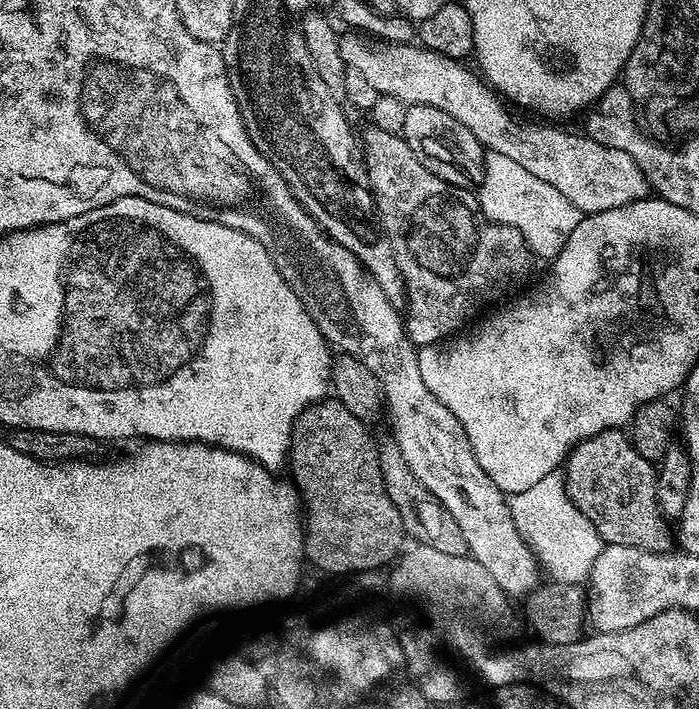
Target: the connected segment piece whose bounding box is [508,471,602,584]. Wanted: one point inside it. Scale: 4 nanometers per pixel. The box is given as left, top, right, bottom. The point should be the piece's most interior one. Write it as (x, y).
(563, 538)

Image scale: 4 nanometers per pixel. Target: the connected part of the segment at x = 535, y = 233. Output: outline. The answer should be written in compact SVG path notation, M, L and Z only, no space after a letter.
M485 151L483 181L478 186L477 200L480 211L495 224L517 228L531 253L551 260L561 252L566 238L578 226L584 214L568 198L563 197L542 178L535 177L518 162L498 151Z

